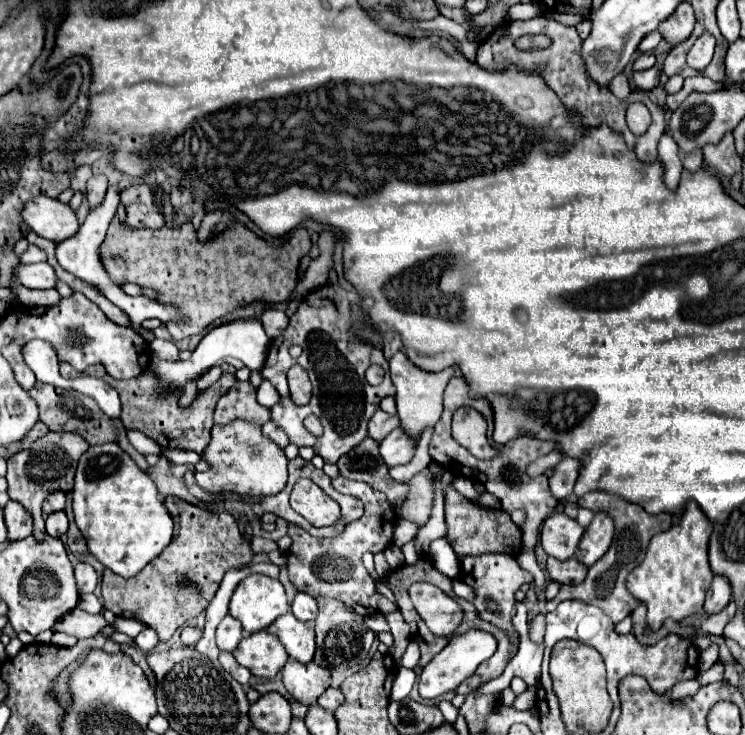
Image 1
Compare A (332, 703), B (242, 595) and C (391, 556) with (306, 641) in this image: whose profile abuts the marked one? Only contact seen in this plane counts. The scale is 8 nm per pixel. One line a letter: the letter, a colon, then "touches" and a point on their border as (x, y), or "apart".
A: apart
B: touches (277, 618)
C: apart

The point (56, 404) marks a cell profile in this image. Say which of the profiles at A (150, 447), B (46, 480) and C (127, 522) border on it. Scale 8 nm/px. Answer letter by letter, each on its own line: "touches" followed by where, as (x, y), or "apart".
A: touches (133, 446)
B: touches (61, 430)
C: touches (123, 451)

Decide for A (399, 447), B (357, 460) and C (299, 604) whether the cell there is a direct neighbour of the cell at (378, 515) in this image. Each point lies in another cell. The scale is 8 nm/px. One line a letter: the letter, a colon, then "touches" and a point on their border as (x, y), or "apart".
A: apart
B: touches (371, 487)
C: touches (308, 594)

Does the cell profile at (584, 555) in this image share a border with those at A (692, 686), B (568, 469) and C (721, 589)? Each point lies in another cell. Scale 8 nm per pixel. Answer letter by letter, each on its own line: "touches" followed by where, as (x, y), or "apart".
A: apart
B: apart
C: apart

